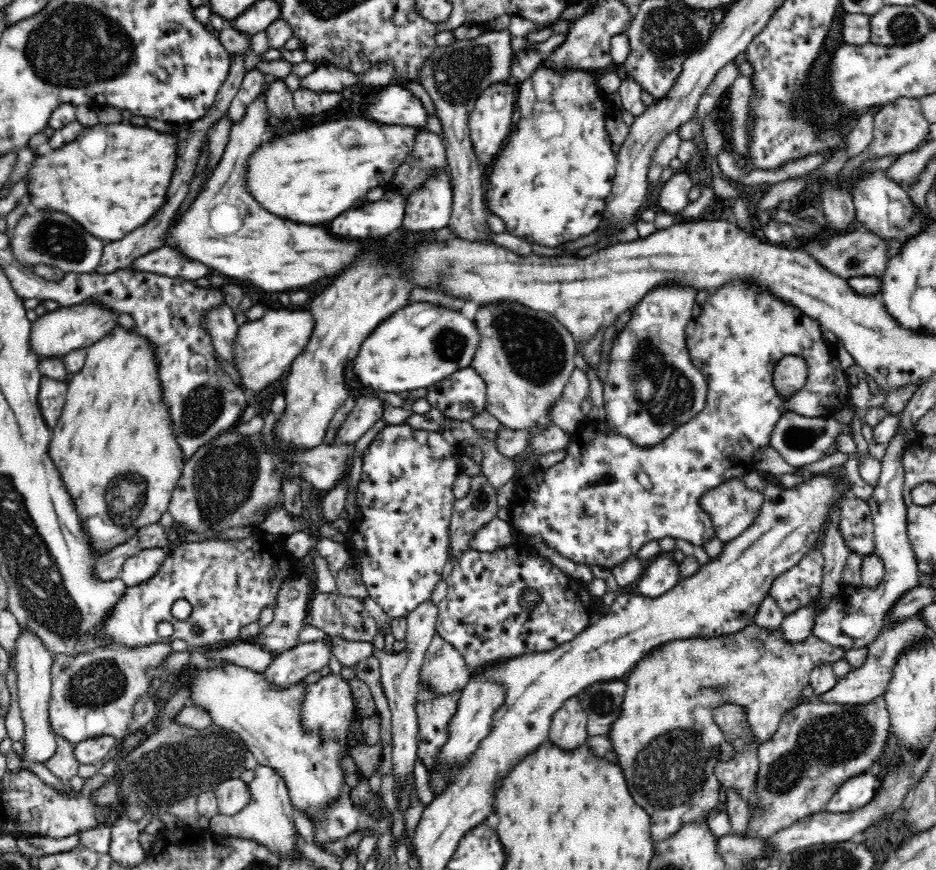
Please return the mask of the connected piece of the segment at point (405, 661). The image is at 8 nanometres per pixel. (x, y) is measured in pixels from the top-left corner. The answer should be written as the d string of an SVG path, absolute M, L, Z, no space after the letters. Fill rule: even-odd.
M431 598L426 600L421 606L418 606L407 617L407 632L405 634L405 646L399 653L388 652L386 650L374 650L374 657L380 661L380 672L383 689L387 696L389 709L392 719L392 760L394 765L393 774L395 780L399 780L402 786L400 794L400 806L403 809L408 808L408 774L412 774L414 760L420 744L418 740L419 722L416 712L417 696L420 686L420 671L424 662L424 657L434 635L437 633L435 624L439 614L438 604L434 604Z

